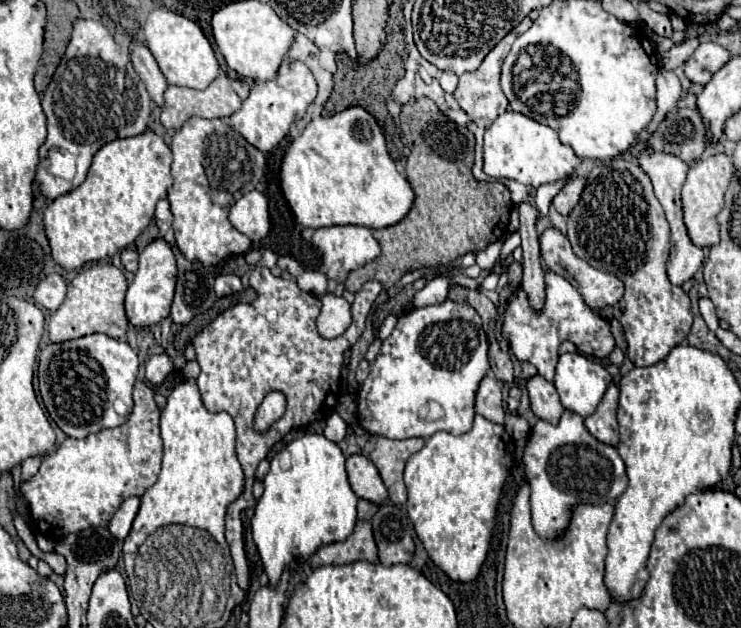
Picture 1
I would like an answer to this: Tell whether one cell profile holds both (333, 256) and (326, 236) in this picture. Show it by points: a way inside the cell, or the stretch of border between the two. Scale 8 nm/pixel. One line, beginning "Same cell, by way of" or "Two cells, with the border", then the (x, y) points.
Same cell, by way of (328, 246)

